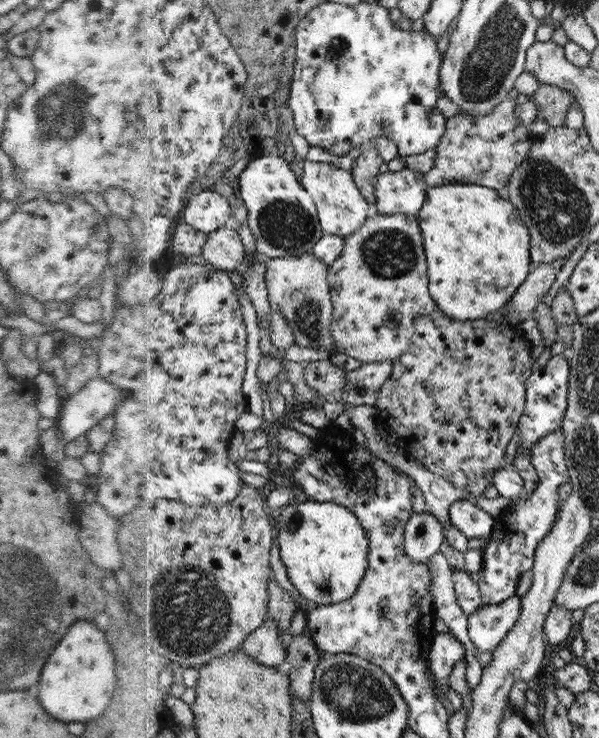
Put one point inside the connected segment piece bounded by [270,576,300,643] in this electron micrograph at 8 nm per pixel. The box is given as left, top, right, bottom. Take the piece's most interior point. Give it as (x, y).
(283, 606)

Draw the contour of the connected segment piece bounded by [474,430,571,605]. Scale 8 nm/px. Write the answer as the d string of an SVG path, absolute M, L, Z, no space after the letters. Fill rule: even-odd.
M556 430L542 438L530 448L529 459L536 469L539 482L532 494L522 492L512 499L507 514L497 517L489 541L483 552L483 564L474 575L483 600L483 605L501 604L516 595L519 579L533 568L538 545L553 530L558 520L558 490L562 484L570 483L569 466L565 458L565 432Z

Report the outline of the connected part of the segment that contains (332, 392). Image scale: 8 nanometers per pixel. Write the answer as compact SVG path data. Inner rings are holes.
M334 359L312 361L306 368L308 384L327 398L340 397L348 387L348 374L358 368L354 366L338 366Z

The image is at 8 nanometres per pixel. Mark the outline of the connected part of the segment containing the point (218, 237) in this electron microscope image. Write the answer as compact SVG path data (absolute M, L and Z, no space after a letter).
M231 224L209 236L204 257L208 262L225 271L233 271L244 262L246 248L240 232Z

